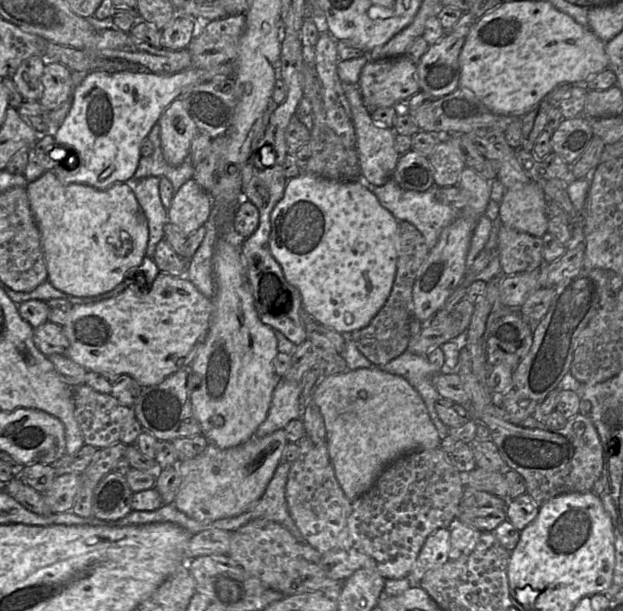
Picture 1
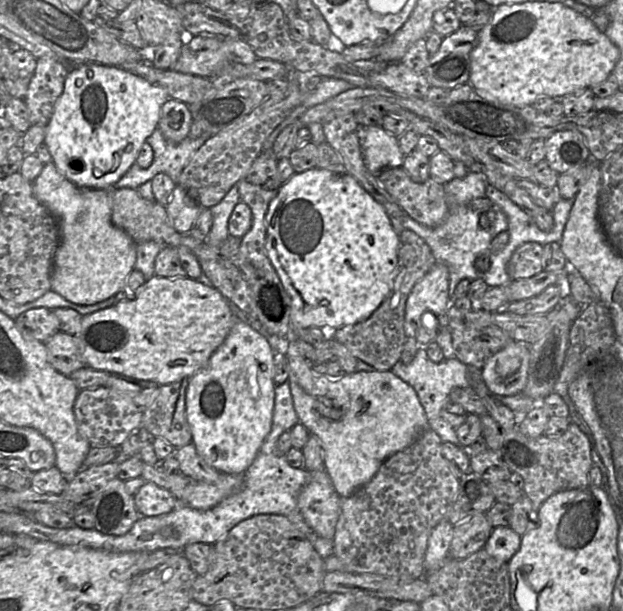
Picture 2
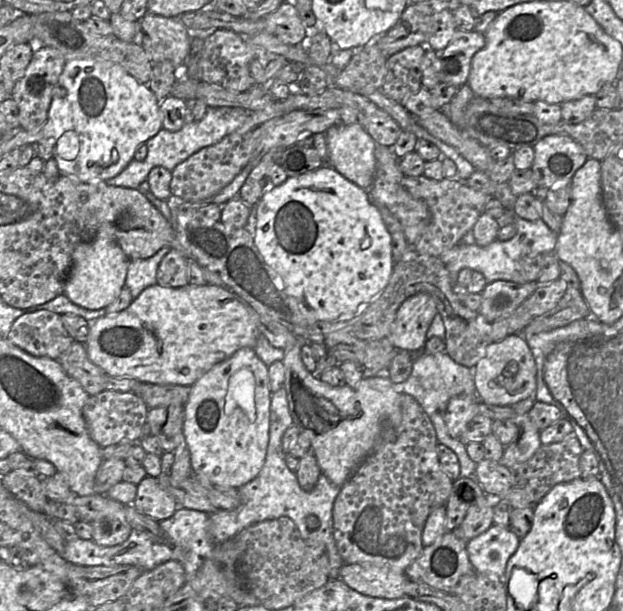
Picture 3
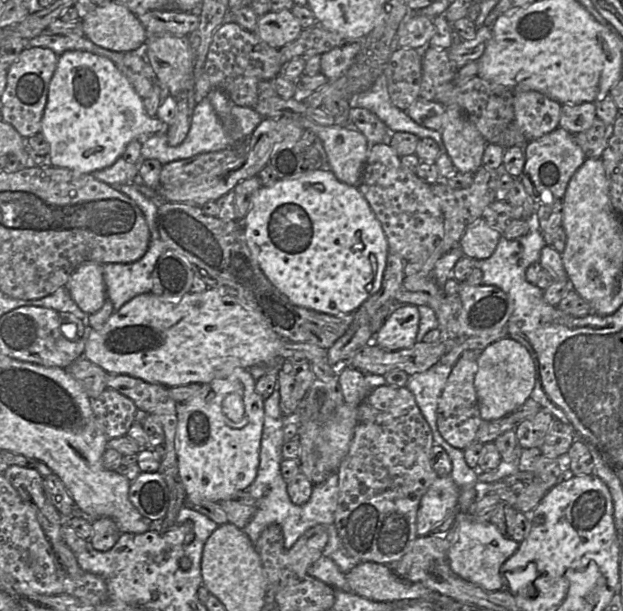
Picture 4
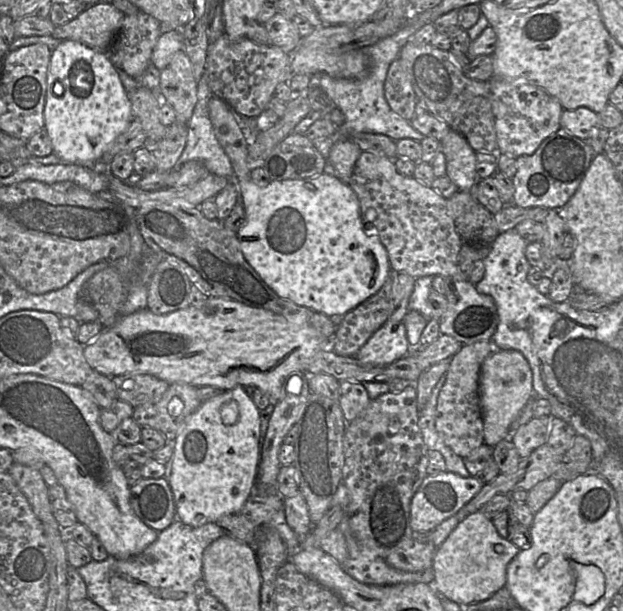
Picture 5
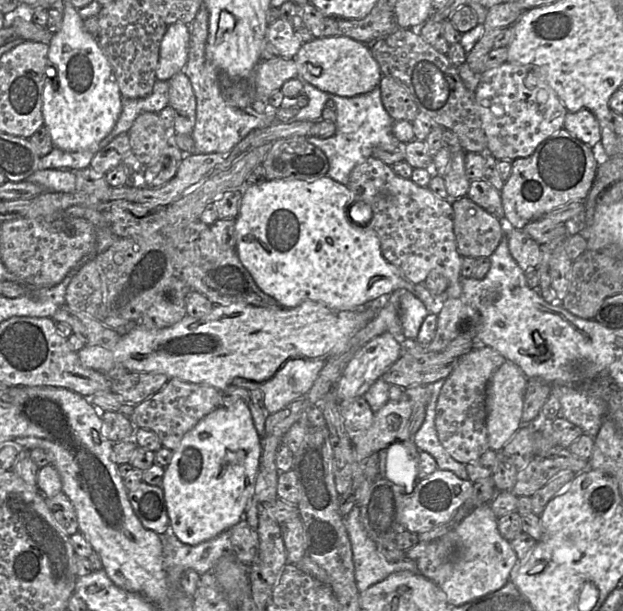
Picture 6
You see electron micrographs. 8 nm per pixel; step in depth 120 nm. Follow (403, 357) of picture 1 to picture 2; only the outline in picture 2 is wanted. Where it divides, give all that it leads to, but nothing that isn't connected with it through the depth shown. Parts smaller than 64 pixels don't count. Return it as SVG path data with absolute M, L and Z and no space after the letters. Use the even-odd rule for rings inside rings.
M425 347L417 350L411 363L404 364L400 361L394 364L391 372L409 384L416 392L422 407L425 410L430 428L438 434L442 442L450 442L461 446L455 429L442 417L442 410L450 402L450 392L456 387L470 387L467 366L457 358L444 359L433 362L427 355Z

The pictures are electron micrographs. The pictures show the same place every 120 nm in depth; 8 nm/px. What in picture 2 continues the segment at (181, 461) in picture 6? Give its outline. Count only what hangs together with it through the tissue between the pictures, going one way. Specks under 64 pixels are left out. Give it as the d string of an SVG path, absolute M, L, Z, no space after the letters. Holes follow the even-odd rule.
M236 318L223 343L205 367L189 378L186 390L186 419L198 454L219 473L244 474L254 462L271 431L275 383L274 352L267 339L246 322Z

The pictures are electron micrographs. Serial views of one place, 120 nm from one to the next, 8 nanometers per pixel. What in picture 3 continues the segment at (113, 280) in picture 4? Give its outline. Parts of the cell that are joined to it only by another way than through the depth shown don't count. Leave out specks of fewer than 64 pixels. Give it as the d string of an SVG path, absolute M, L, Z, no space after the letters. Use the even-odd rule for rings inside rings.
M163 247L149 258L129 261L125 287L130 290L133 300L145 288L156 284L158 265L170 249L170 247Z

